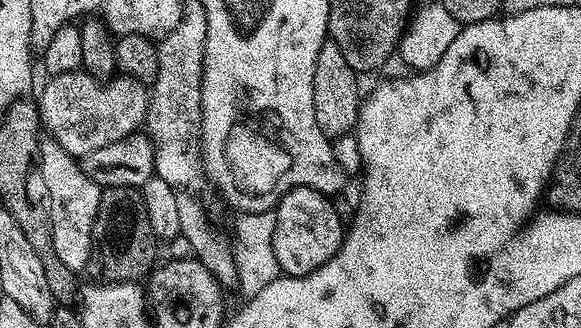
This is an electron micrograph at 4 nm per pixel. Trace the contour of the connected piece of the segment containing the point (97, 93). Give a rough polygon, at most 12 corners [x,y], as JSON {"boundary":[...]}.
{"boundary":[[51,75],[41,126],[69,155],[135,134],[150,93],[129,75]]}

